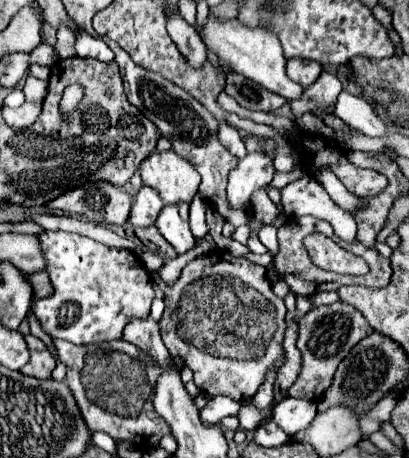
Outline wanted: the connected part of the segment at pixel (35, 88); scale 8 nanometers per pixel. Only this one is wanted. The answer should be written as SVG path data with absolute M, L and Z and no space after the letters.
M28 74L22 92L24 92L26 102L40 102L40 100L44 100L44 94L46 94L46 82Z

